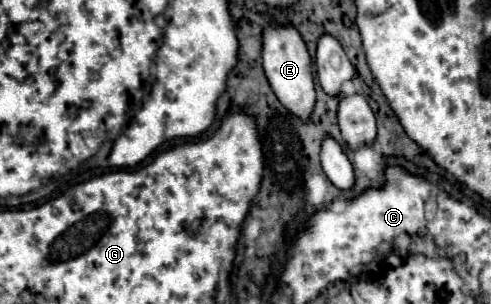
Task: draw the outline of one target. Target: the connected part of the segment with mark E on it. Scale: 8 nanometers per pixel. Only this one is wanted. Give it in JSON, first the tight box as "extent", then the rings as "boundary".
{"extent":[263,23,315,119],"boundary":[[[275,23],[275,25],[269,25],[267,29],[263,29],[263,69],[265,69],[269,85],[275,91],[277,99],[293,115],[307,119],[315,105],[311,57],[309,57],[303,37],[299,37],[299,31],[291,23],[287,23],[287,25]]]}

